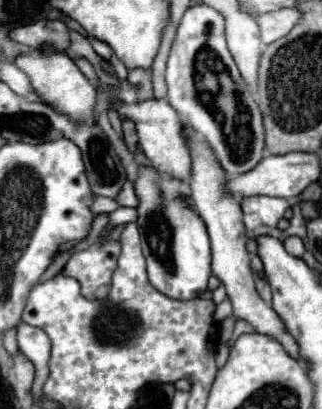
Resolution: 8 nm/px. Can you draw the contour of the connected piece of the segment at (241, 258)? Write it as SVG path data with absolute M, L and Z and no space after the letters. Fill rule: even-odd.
M186 128L186 136L190 138L190 150L192 150L192 176L188 180L190 184L190 200L194 202L194 210L198 212L198 216L202 218L202 222L206 224L206 230L210 234L210 242L212 242L212 272L214 276L220 278L220 282L226 286L226 292L232 300L232 320L246 320L248 324L254 326L254 330L258 334L270 336L274 340L278 340L284 350L288 352L290 358L300 360L298 356L298 344L296 340L290 336L290 332L286 330L282 318L274 312L274 308L270 304L266 304L256 288L254 288L254 274L250 270L250 254L246 250L246 230L244 230L244 222L242 222L242 208L240 208L240 200L238 198L230 198L222 186L226 184L228 176L222 174L222 170L218 170L218 162L214 162L214 156L210 154L210 146L206 146L206 142L198 140L198 136L194 134L194 130Z

